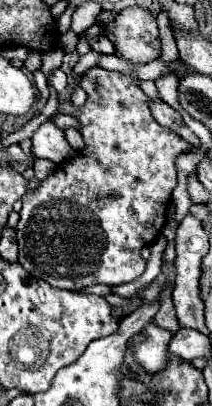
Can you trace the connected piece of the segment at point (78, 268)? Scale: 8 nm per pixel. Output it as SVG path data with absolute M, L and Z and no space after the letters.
M101 66L89 68L81 78L87 102L75 114L87 150L75 160L59 164L49 178L23 196L17 224L19 264L31 276L45 280L53 288L77 292L93 284L119 286L133 282L145 270L141 248L153 244L167 222L169 196L177 184L175 160L191 146L175 138L175 134L161 130L149 110L149 98L137 82L131 74L111 72Z

